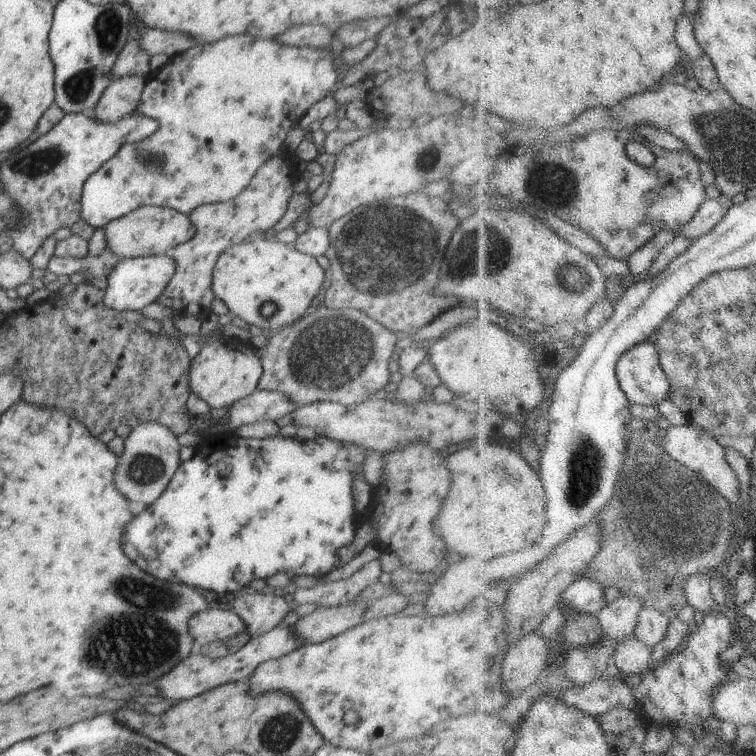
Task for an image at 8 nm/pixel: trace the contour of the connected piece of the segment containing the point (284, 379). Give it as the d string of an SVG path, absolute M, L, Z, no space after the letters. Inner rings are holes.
M318 306L292 326L270 333L268 344L255 349L264 369L257 388L282 392L300 407L328 400L346 406L360 404L374 397L378 390L389 383L391 373L388 366L390 357L396 352L396 341L399 338L399 334L388 330L358 309L336 310Z

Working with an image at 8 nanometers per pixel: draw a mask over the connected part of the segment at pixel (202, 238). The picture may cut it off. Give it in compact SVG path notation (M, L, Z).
M280 153L272 156L260 165L250 184L234 200L226 200L222 204L204 204L189 214L192 224L196 226L196 234L171 250L170 255L176 262L175 273L159 302L174 310L175 314L185 310L187 316L203 316L211 312L210 305L215 297L212 290L213 272L218 256L232 242L240 244L251 235L254 236L254 232L271 229L286 214L288 201L297 190L297 182L302 182L304 172L299 170L298 164L301 162L291 157L291 160L286 160Z

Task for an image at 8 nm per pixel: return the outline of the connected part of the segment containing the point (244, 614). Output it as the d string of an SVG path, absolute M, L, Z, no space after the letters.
M244 586L240 589L240 592L235 593L233 610L246 624L248 633L252 637L256 637L272 630L275 626L284 624L284 618L290 614L290 610L294 605L294 602L290 599L285 599L282 593L275 593L272 590L265 592L255 591L248 586Z

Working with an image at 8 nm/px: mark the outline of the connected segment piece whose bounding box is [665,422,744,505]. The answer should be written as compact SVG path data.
M691 422L686 425L673 425L669 429L665 442L668 454L672 458L676 458L676 460L686 464L694 472L704 475L704 478L710 484L713 484L728 500L732 501L732 504L738 505L738 502L742 502L742 496L744 496L743 484L731 461L726 460L727 448L722 446L716 437L708 434L706 431L692 428L691 425Z

